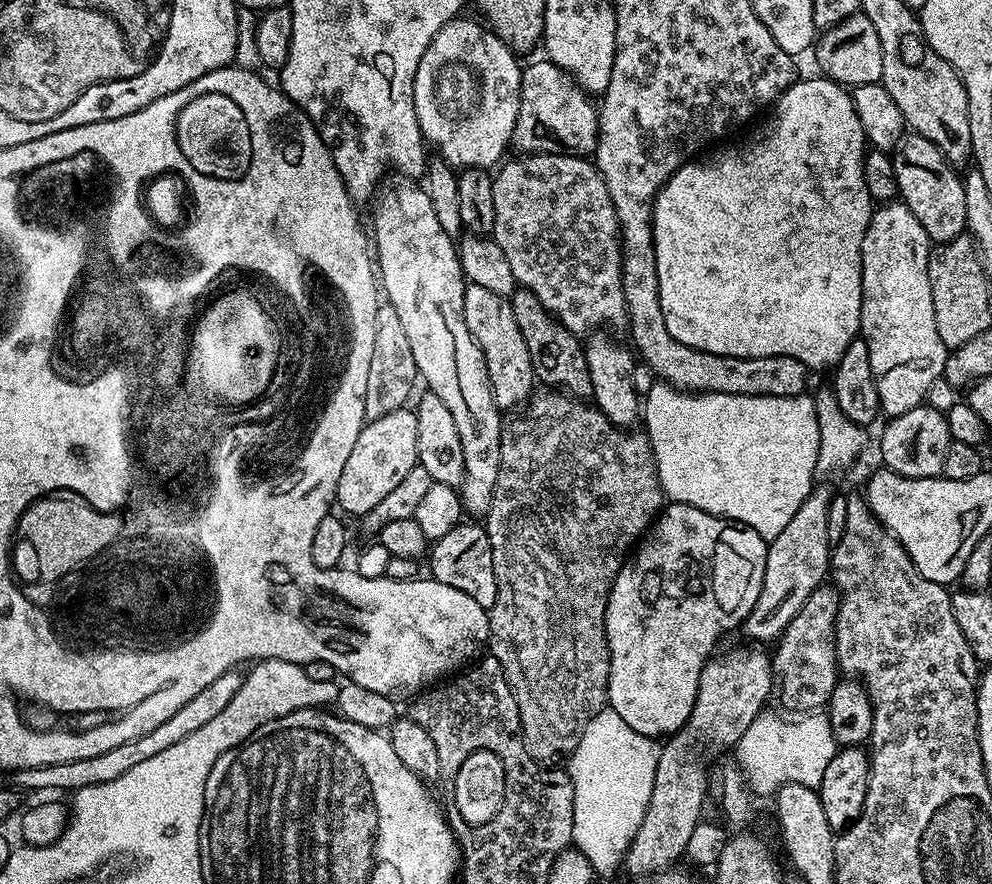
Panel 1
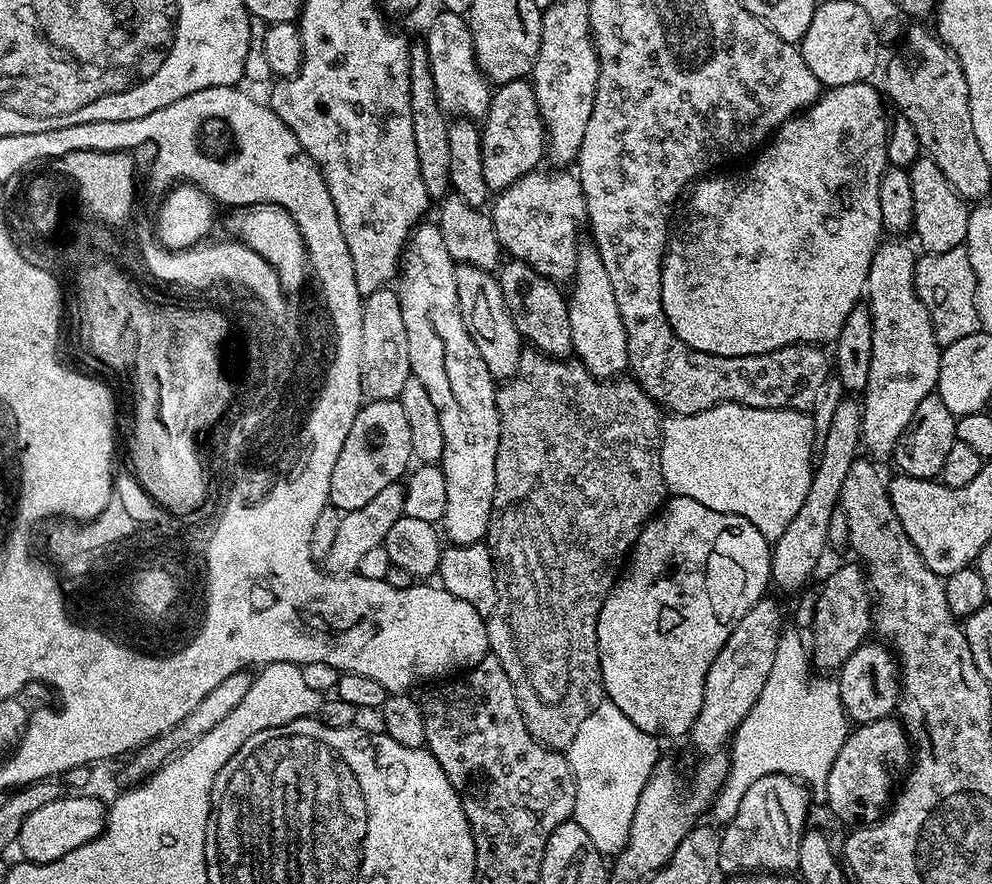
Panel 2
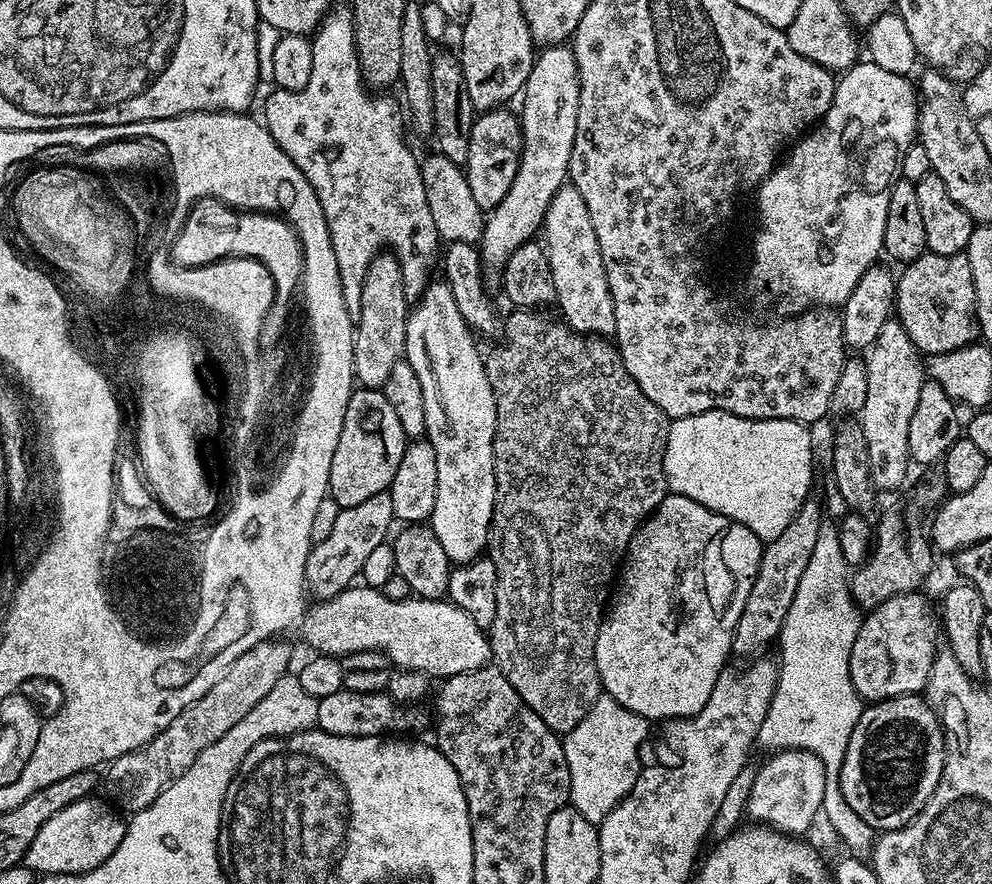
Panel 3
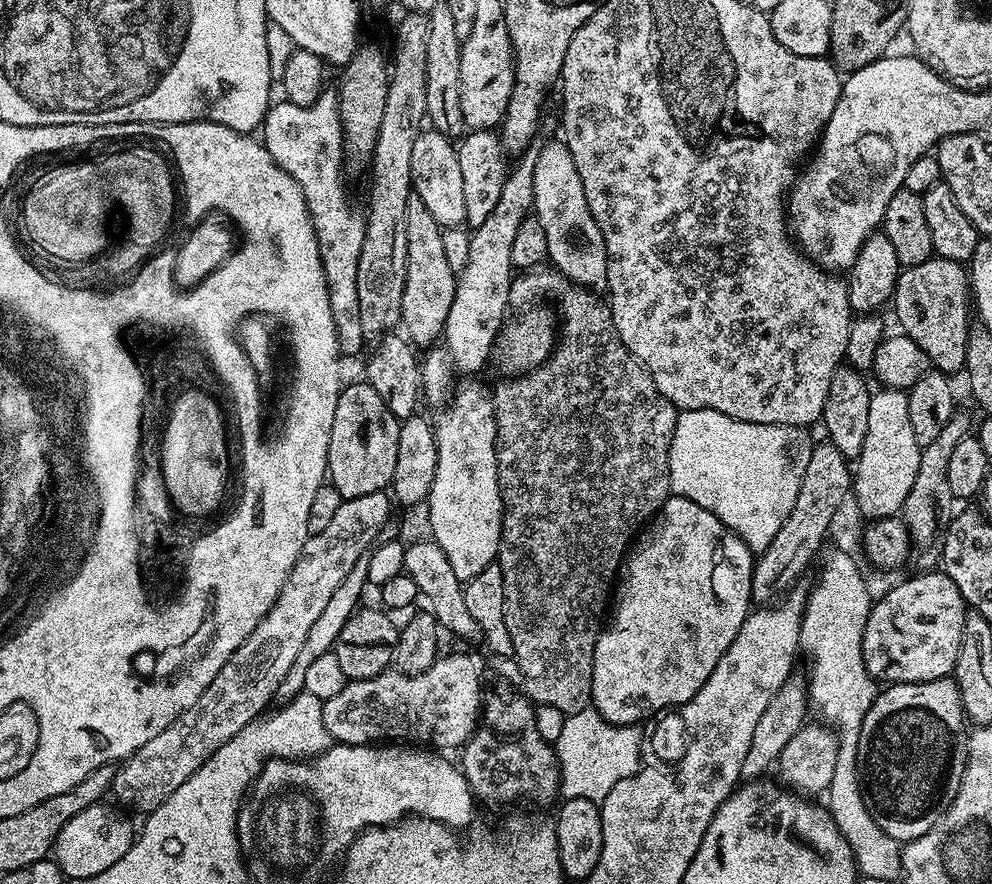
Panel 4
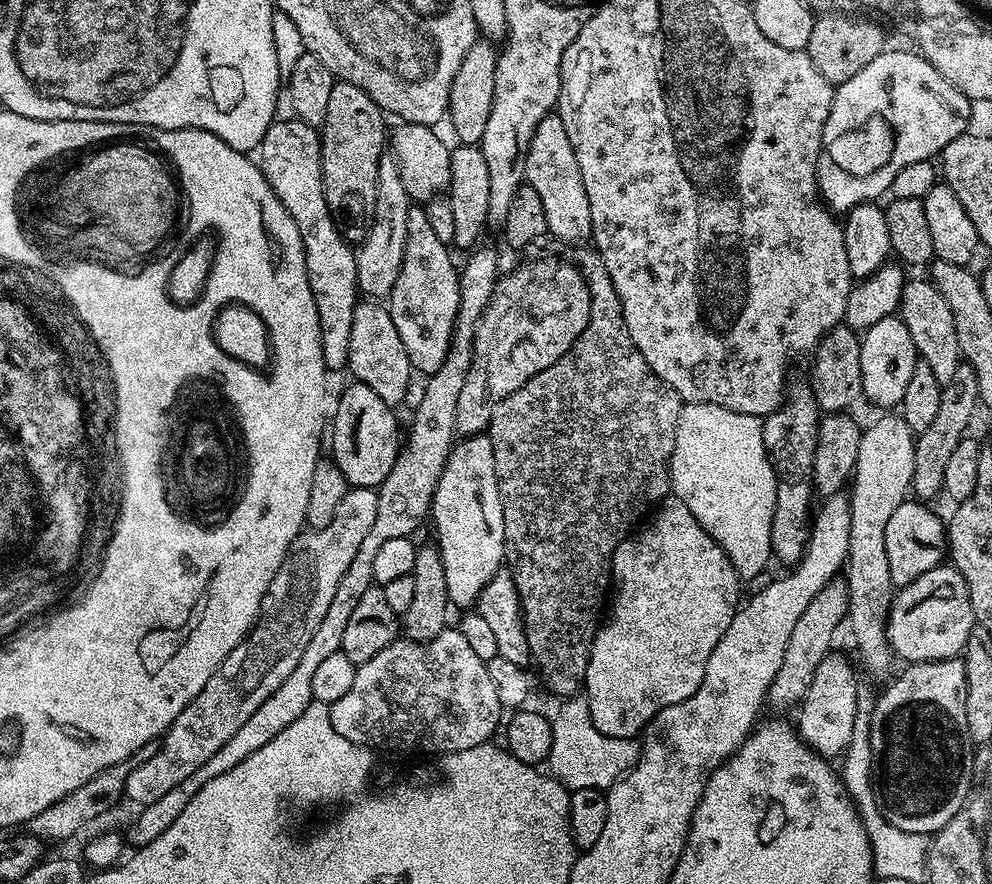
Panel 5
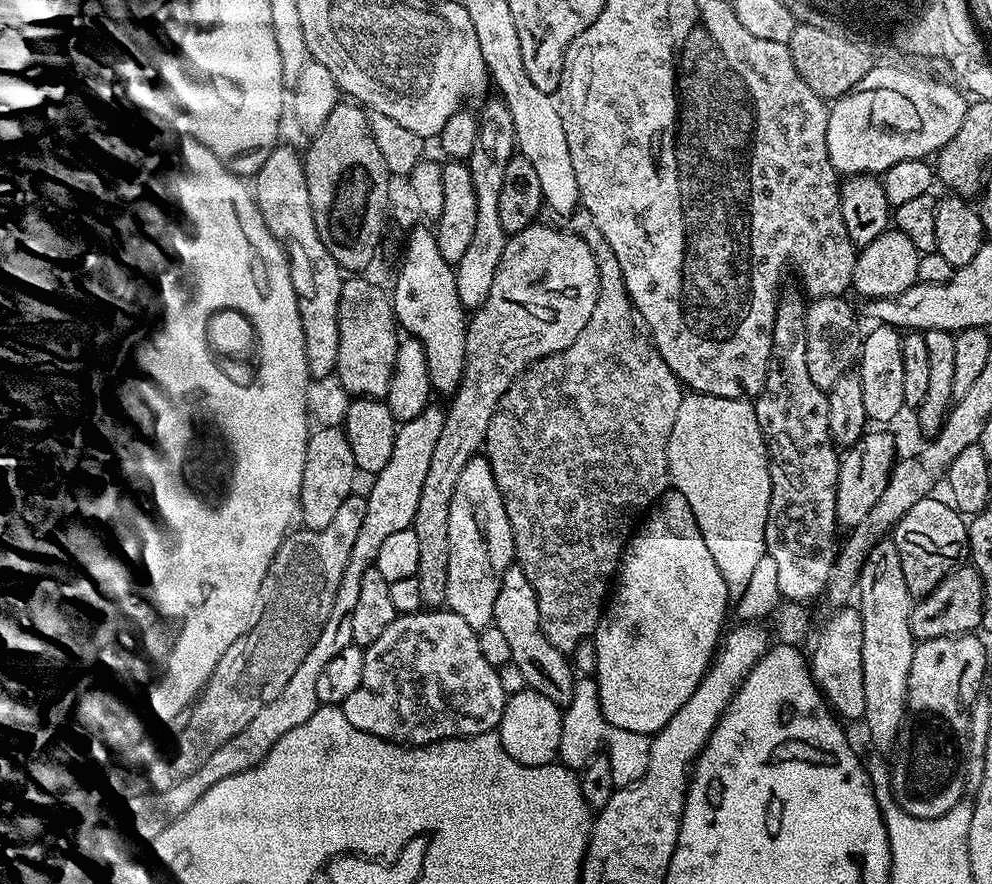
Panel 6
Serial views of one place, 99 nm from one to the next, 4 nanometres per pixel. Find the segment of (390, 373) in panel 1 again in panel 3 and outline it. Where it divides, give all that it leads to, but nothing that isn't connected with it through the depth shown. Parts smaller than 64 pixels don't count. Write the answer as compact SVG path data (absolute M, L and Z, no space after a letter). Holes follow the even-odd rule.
M385 250L373 258L362 282L362 302L355 325L354 370L356 380L363 387L383 389L390 372L402 359L406 342L406 322L410 299L404 283L402 266L391 251Z

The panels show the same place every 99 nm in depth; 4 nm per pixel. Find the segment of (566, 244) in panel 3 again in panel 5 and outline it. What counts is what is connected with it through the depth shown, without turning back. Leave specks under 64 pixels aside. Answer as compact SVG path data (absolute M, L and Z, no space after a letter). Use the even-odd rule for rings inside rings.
M549 114L538 122L530 138L524 167L526 183L542 198L546 209L548 231L554 237L568 244L579 245L587 241L592 234L590 218L590 198L586 198L586 186L582 186L582 170L578 170L578 158L574 158L574 146L570 146L570 137L562 126L559 115Z

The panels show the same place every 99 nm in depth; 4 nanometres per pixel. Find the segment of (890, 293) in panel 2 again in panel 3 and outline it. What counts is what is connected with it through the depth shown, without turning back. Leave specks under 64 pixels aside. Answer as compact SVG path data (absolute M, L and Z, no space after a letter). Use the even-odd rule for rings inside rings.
M890 318L886 322L886 326L882 326L882 331L879 332L878 338L874 338L871 348L867 349L866 359L864 360L866 366L866 406L862 406L862 410L858 414L858 423L860 429L866 434L866 446L870 446L870 474L872 475L872 482L877 489L884 490L884 488L896 488L904 480L904 475L910 469L910 461L908 458L908 439L910 438L910 418L914 414L914 409L918 407L918 393L922 390L924 381L926 379L926 364L922 359L922 353L918 351L914 342L910 340L910 334L906 332L903 325L900 324L896 318Z

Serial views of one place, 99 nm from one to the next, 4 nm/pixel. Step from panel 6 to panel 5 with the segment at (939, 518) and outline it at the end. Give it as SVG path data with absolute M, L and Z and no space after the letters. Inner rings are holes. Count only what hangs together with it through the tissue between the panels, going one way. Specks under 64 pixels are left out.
M909 498L894 510L890 522L886 522L886 559L890 561L890 578L897 589L914 582L914 578L926 574L926 570L934 570L945 563L948 546L946 524L928 507L927 503Z

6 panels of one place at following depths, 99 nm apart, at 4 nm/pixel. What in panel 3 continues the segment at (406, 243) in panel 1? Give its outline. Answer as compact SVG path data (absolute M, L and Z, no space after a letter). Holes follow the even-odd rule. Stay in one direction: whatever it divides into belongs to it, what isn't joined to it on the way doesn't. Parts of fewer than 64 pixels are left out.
M429 283L409 311L403 359L414 366L414 374L422 382L426 440L437 452L437 498L430 525L453 565L481 559L496 505L496 403L484 369L485 357L476 349L475 338L458 310L458 302L454 302L454 294L450 294L450 286Z

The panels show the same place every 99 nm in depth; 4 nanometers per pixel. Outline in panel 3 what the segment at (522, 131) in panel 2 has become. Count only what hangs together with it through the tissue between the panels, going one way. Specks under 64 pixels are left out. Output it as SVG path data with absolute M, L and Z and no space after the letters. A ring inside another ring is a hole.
M501 106L479 113L470 134L470 158L466 158L463 167L470 182L470 194L474 194L474 202L485 210L496 208L498 202L506 198L506 190L510 190L510 182L514 182L514 174L518 174L524 134L520 129L519 115L508 110Z

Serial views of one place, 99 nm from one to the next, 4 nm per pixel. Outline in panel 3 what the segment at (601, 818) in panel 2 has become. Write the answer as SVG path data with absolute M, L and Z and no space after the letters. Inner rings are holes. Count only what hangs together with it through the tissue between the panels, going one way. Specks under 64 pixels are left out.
M602 694L590 706L590 710L563 737L564 753L566 754L566 766L570 766L570 794L568 795L571 807L578 810L584 818L594 825L599 825L608 814L617 808L628 797L629 790L640 776L642 767L640 762L640 747L649 739L649 721L643 716L626 710L613 696Z

